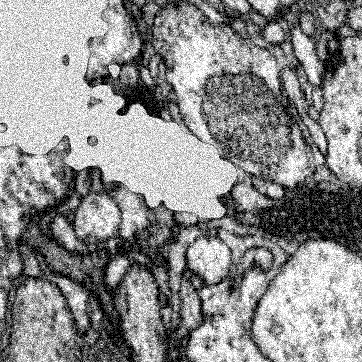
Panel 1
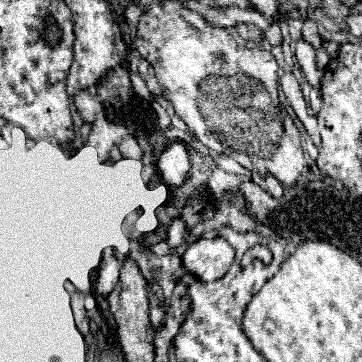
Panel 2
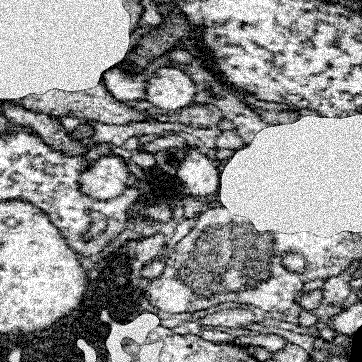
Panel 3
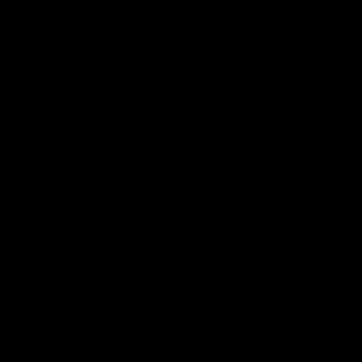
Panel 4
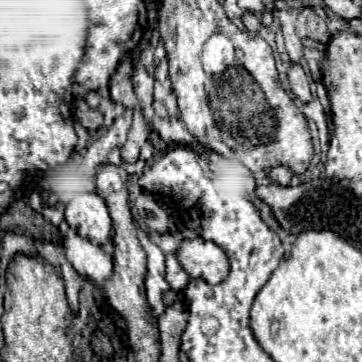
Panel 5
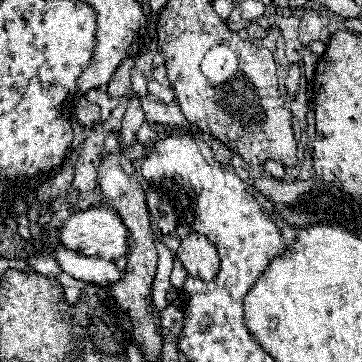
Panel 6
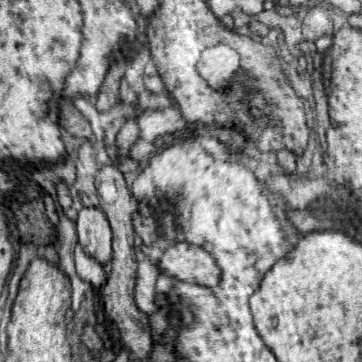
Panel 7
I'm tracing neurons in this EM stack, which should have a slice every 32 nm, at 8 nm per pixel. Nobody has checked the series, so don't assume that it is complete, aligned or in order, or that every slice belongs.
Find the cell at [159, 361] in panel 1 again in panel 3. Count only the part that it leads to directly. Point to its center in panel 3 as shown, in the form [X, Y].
[90, 101]

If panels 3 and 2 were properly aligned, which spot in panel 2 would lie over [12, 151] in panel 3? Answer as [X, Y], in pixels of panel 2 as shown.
[194, 353]

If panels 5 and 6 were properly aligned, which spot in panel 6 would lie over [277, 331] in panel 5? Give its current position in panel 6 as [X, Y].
[277, 329]

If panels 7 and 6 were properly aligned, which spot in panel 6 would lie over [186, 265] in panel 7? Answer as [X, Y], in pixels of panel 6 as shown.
[193, 257]

